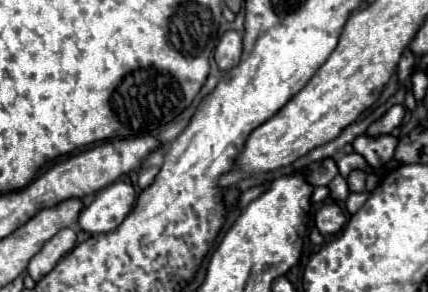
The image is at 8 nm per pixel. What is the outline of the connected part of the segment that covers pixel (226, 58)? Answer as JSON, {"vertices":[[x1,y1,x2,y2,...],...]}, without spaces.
{"vertices":[[227,31,217,49,215,49,215,61,219,65,221,71,229,71,233,67,239,65,239,57,241,57,241,35,237,31]]}

